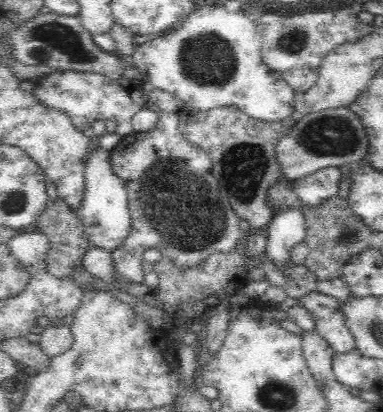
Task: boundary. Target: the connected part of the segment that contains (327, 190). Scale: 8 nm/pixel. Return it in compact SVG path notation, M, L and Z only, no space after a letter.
M328 167L311 172L292 181L298 199L304 205L314 206L326 199L336 197L342 180L340 167Z

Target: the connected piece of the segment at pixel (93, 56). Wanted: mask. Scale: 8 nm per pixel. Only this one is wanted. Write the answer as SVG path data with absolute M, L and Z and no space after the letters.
M56 13L40 14L30 24L12 30L6 41L14 45L16 60L28 66L44 64L52 70L90 72L117 79L125 77L123 64L118 54L106 52L94 42L90 31L82 25L79 17L62 16Z

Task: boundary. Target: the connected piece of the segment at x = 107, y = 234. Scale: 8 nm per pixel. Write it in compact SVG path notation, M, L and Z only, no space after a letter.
M96 148L87 157L84 172L86 192L82 206L78 212L84 230L89 236L89 243L96 248L114 252L118 246L124 244L128 234L132 231L132 221L129 211L127 190L122 181L114 174L109 161L109 151Z

